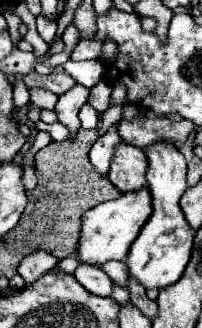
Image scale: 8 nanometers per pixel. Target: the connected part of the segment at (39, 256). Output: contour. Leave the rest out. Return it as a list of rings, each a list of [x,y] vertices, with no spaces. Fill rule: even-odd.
[[[34,252],[34,254],[26,256],[26,258],[20,262],[18,274],[26,280],[26,284],[32,284],[32,282],[36,282],[38,278],[42,278],[46,272],[50,272],[56,264],[58,264],[58,260],[56,260],[52,254]]]

